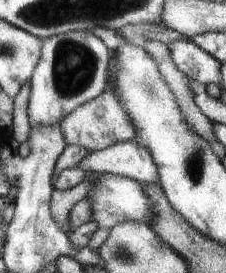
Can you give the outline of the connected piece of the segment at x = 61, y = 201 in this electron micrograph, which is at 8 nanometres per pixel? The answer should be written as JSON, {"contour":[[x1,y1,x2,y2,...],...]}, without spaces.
{"contour":[[83,179,73,188,52,192,52,216,65,233,73,232,73,228,69,228,71,226,69,212,76,202,81,202,89,194,91,188,93,188,91,180]]}

